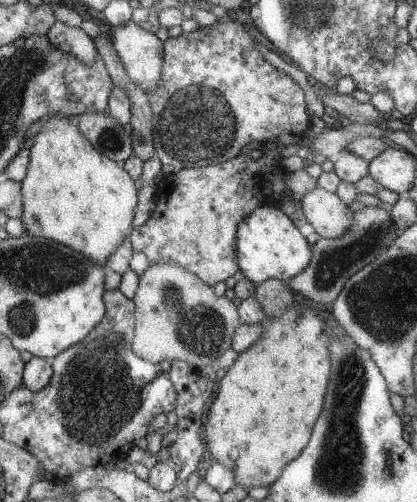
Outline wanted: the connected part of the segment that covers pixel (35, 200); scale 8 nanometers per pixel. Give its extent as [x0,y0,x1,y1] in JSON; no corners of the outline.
[21,114,138,268]

